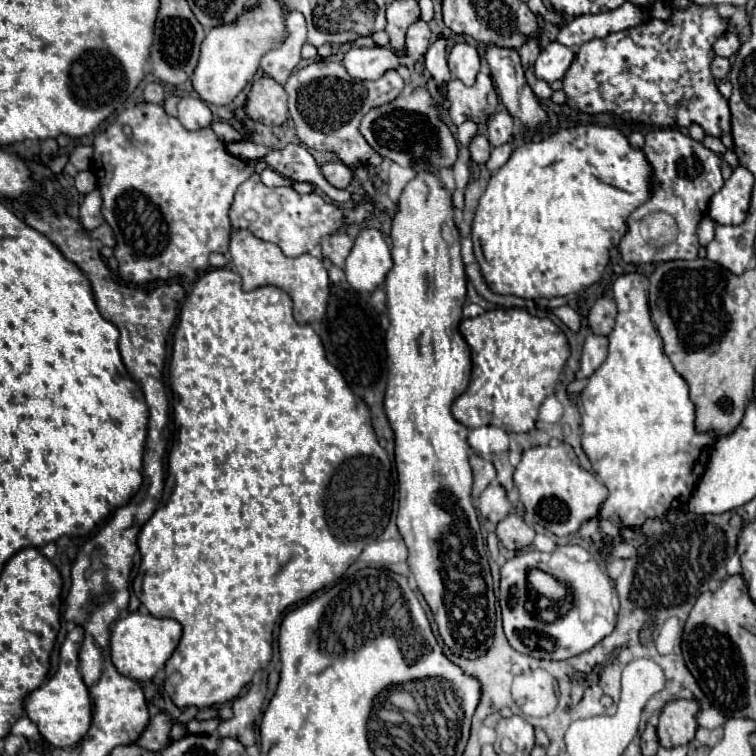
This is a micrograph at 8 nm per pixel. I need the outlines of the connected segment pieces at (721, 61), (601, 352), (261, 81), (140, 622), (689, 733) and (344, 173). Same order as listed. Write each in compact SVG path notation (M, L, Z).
M715 58L713 62L711 62L711 72L713 72L713 78L715 80L721 80L721 78L725 78L727 74L729 74L729 60L727 58Z
M589 334L585 344L583 344L583 354L581 354L581 368L577 372L577 378L589 378L603 362L607 356L607 338Z
M261 76L253 82L243 108L253 122L279 126L287 120L287 94L273 78Z
M129 612L115 622L111 634L111 660L115 668L137 682L151 680L169 660L181 640L181 624L171 618L155 618L151 614Z
M677 698L665 704L659 724L657 724L657 736L659 744L665 748L689 744L697 732L697 712L699 712L699 702Z
M327 162L325 166L321 166L321 172L327 178L327 182L333 184L335 188L347 188L353 180L351 168L345 166L343 162Z

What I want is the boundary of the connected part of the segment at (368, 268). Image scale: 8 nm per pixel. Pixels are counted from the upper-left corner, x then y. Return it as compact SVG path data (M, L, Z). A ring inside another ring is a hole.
M363 228L345 262L347 282L359 292L373 292L385 282L391 266L391 252L383 232L377 228Z

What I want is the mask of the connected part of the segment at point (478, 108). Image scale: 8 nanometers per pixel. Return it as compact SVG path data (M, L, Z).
M479 74L473 86L461 84L461 80L449 80L447 84L447 98L449 98L449 118L455 126L463 124L465 120L473 120L485 114L489 102L487 96L494 90L491 76Z

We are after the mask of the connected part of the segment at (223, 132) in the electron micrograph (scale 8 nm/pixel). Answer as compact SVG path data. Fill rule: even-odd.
M215 122L213 126L211 126L213 130L215 130L215 134L219 136L219 140L221 142L237 142L237 140L243 140L243 134L239 132L239 130L235 130L229 122Z

